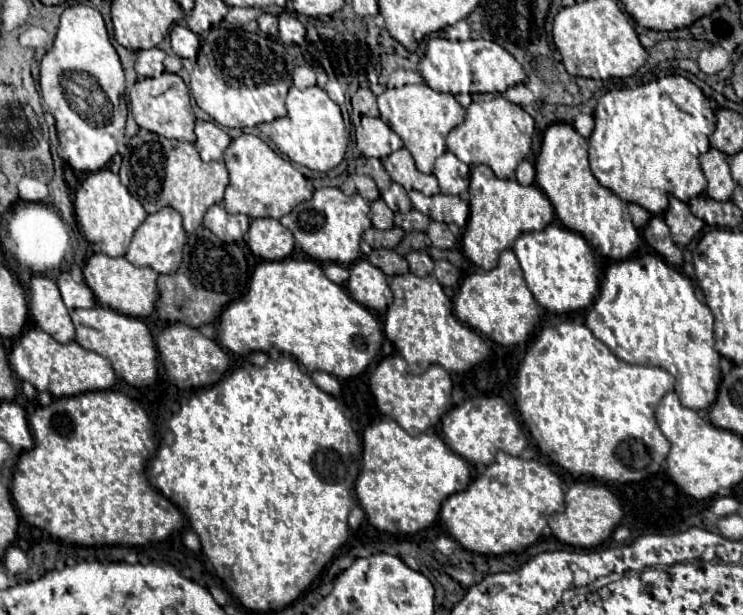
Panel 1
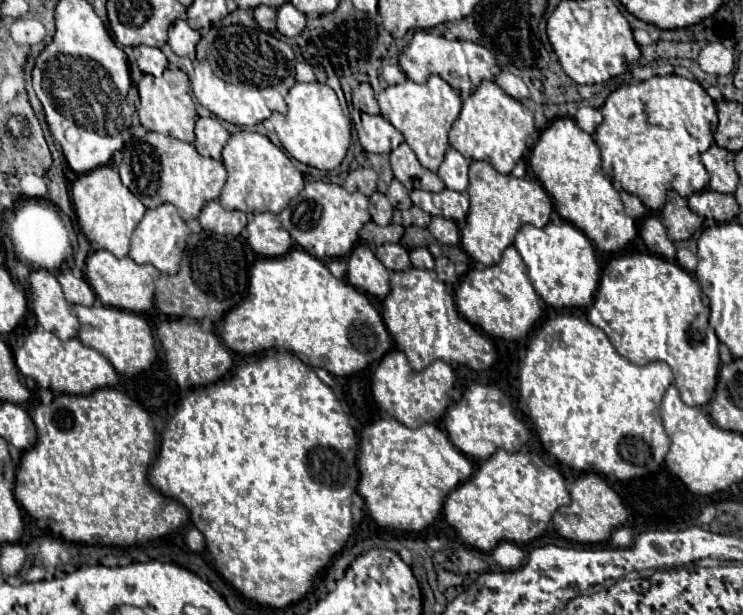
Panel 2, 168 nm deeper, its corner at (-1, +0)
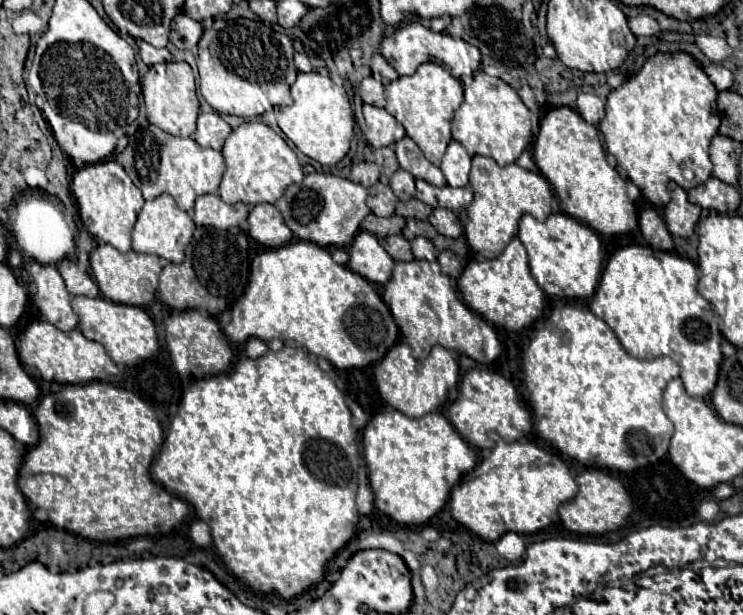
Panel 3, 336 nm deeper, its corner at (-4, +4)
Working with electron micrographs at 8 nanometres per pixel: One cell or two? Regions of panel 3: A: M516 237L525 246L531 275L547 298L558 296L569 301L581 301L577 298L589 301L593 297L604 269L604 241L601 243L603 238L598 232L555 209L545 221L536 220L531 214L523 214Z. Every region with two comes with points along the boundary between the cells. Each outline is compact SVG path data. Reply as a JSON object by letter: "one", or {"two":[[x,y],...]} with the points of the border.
{"A":"one"}

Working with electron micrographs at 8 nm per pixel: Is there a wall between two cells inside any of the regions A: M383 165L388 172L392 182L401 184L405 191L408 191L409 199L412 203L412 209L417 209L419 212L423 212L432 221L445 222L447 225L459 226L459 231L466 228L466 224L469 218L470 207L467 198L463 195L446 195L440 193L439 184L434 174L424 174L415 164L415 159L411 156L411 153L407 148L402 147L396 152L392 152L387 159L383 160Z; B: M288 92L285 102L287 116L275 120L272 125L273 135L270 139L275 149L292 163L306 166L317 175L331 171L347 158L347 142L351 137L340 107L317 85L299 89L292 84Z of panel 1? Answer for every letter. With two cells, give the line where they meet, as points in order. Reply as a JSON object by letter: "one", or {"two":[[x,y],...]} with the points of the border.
{"A":{"two":[[408,191],[416,189],[426,195],[439,193]]},"B":"one"}

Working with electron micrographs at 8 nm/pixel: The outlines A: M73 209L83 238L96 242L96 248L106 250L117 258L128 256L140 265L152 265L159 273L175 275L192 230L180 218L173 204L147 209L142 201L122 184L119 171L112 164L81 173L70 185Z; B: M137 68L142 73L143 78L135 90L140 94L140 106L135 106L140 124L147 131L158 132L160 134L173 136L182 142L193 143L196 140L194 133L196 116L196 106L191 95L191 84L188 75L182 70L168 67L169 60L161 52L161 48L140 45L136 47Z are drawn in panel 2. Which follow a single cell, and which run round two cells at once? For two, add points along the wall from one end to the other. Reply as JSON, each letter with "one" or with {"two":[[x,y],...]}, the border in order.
{"A":{"two":[[147,209],[131,233],[127,255]]},"B":{"two":[[167,66],[160,75],[156,76],[150,73],[143,75]]}}

